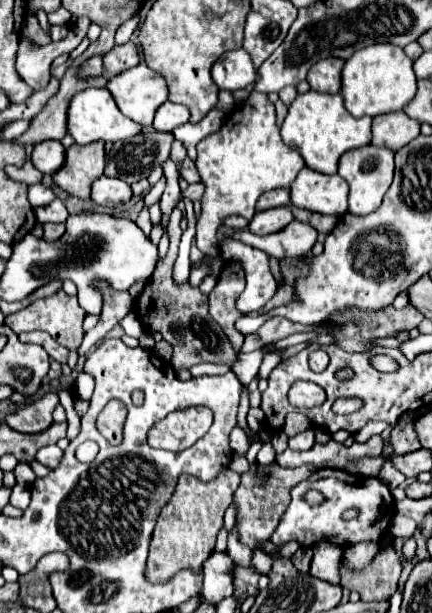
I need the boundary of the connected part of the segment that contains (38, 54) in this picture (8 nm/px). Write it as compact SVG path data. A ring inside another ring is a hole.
M78 18L77 22L69 28L69 32L63 40L51 42L47 46L37 46L31 38L21 36L19 52L17 52L17 72L19 72L19 76L33 90L45 88L49 78L51 78L51 74L49 74L51 62L57 56L69 54L71 50L75 50L81 44L81 40L85 38L89 24L91 24L89 18Z

